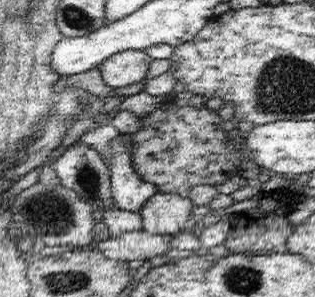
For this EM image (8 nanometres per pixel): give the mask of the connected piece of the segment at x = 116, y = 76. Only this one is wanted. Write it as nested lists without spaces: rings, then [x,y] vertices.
[[[127,49],[106,59],[99,68],[103,81],[109,87],[127,87],[144,81],[151,60],[146,51]]]

